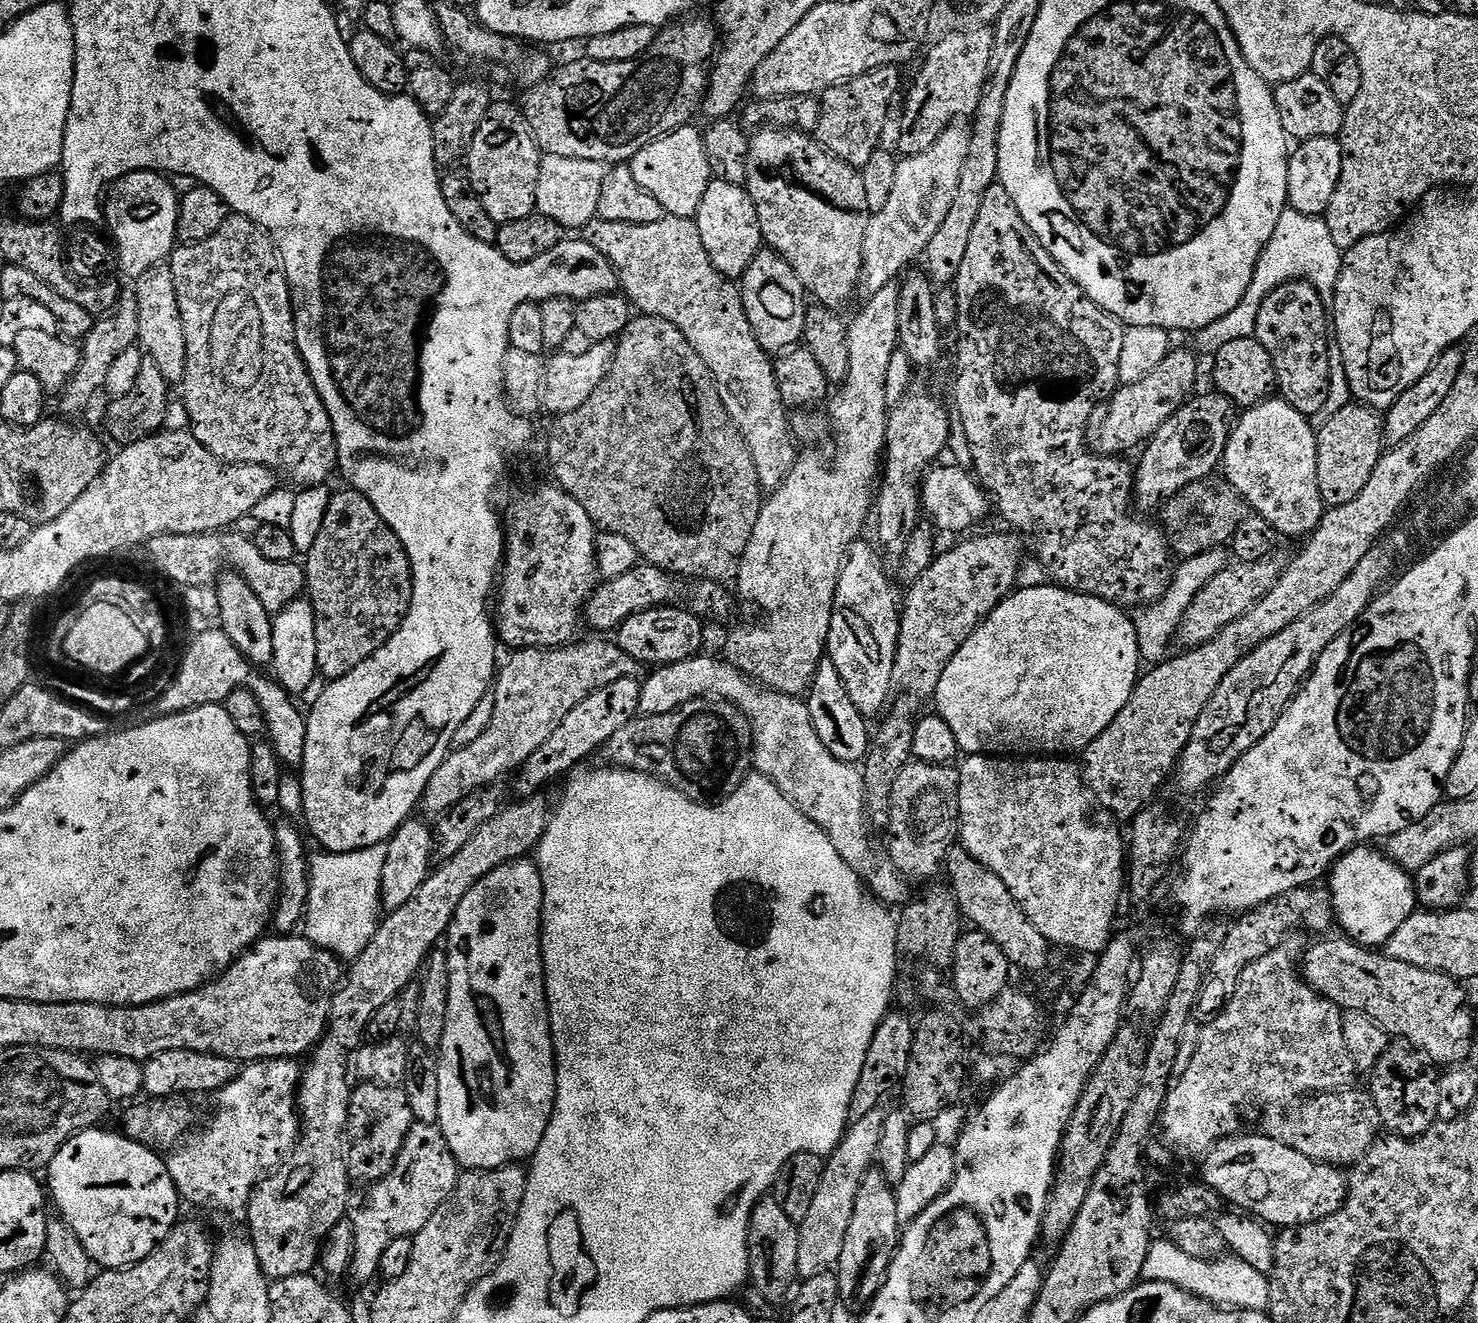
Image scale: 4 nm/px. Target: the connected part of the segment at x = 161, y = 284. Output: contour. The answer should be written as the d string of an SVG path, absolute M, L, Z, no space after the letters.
M157 266L145 276L139 277L135 284L134 299L138 314L139 347L152 367L157 368L162 374L165 382L170 386L183 385L186 374L186 340L171 271Z

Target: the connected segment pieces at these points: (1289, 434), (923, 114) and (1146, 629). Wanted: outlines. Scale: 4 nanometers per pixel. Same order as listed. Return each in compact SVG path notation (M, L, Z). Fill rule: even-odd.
M1282 398L1263 400L1253 408L1239 413L1240 421L1228 433L1224 447L1222 476L1238 492L1245 504L1257 517L1266 521L1273 533L1307 538L1315 532L1324 517L1326 505L1320 496L1318 462L1316 461L1316 433L1313 421L1294 410Z
M952 35L933 43L918 76L909 90L907 87L904 96L906 104L898 126L901 155L924 153L933 147L952 122L975 115L986 87L988 66L985 61L982 63L970 58L964 40L961 35Z
M1208 551L1196 557L1183 559L1180 566L1173 571L1169 579L1168 588L1155 603L1145 605L1134 618L1136 625L1136 637L1139 640L1141 659L1148 664L1161 663L1166 657L1166 650L1173 637L1180 629L1181 619L1184 617L1190 603L1197 596L1198 591L1214 576L1220 572L1222 561L1219 551ZM1172 636L1172 638L1171 638Z

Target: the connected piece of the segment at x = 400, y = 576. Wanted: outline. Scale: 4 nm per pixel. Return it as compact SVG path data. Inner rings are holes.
M347 490L336 492L326 510L326 522L318 533L318 542L306 554L303 561L306 596L316 615L316 641L318 658L316 667L325 681L331 682L350 674L366 658L370 658L400 627L390 624L390 594L402 594L402 598L412 598L412 567L408 555L400 545L399 538L388 529L386 522L374 510L361 492Z

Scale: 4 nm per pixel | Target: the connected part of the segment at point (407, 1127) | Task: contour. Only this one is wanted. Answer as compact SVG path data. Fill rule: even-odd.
M371 1082L355 1089L350 1105L350 1147L348 1149L348 1170L353 1177L375 1182L387 1176L396 1164L405 1138L412 1130L414 1104L407 1091L400 1086L385 1086Z

